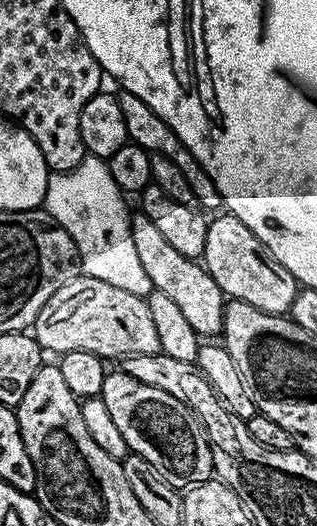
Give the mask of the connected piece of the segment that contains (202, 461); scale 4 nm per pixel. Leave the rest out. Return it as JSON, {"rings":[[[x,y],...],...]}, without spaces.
{"rings":[[[122,371],[108,372],[101,396],[128,450],[141,455],[141,459],[149,459],[170,485],[183,491],[212,480],[211,444],[207,441],[207,433],[194,411],[181,403],[181,399]]]}

